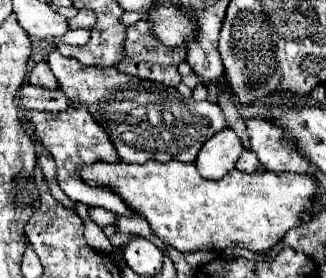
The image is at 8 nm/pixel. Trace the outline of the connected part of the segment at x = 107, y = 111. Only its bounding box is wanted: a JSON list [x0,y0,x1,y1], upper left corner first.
[47,49,227,163]

